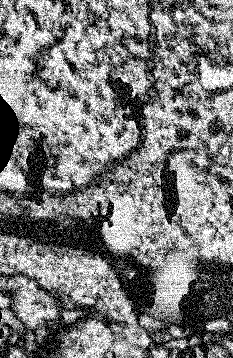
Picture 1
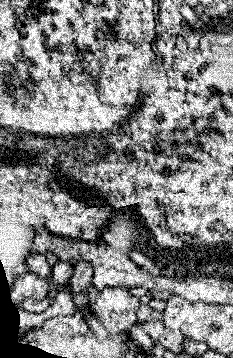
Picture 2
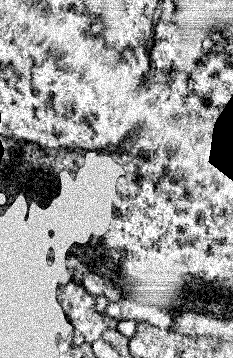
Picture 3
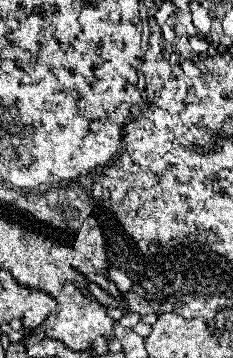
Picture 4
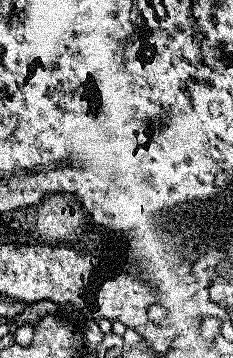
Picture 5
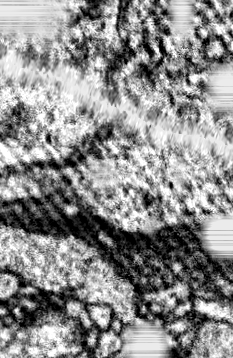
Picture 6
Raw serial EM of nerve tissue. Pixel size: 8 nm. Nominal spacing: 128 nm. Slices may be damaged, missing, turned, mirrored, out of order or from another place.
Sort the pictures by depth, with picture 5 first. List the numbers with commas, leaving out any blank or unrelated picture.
5, 6, 1, 4, 2, 3

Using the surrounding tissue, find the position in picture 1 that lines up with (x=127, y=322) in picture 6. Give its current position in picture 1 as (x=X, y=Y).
(x=145, y=342)

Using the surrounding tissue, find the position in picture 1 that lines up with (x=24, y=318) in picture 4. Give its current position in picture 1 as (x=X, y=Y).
(x=49, y=325)

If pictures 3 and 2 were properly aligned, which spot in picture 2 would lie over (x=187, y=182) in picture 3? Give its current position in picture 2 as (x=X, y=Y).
(x=188, y=163)

